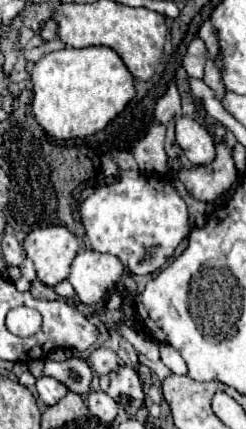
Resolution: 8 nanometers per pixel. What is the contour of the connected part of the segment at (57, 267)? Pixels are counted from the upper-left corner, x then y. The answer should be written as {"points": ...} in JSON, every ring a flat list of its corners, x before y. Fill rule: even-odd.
{"points":[[49,226,31,230,23,240,23,248,35,264,37,278,47,286,55,286,69,276,69,264,79,250,79,242,65,226]]}

